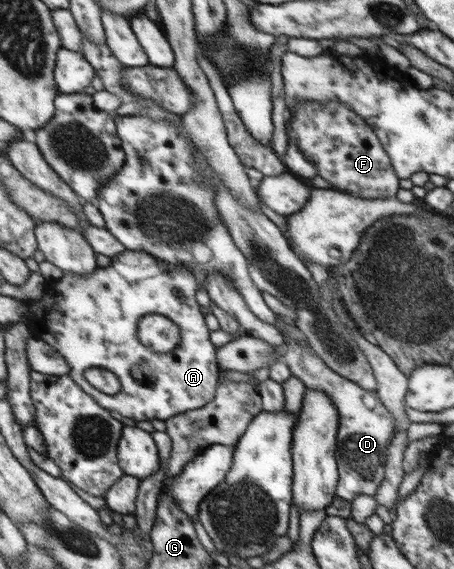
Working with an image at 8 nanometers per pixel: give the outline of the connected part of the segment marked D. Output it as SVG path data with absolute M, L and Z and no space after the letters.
M290 340L286 348L282 362L289 367L291 374L300 379L307 390L321 390L328 395L341 416L338 431L338 437L342 442L338 459L341 482L337 487L338 496L349 501L360 495L375 496L385 476L388 447L394 438L395 422L391 412L381 401L377 391L361 388L354 381L333 372L321 357L308 350L306 344Z

